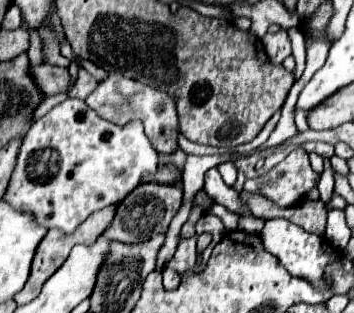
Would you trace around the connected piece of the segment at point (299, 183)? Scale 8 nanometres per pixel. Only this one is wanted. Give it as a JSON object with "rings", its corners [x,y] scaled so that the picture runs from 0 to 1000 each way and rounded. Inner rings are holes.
{"rings":[[[845,466],[749,562],[698,575],[692,607],[743,620],[788,665],[816,665],[845,652],[873,607],[895,601],[895,588],[901,556],[867,524],[867,486]]]}

